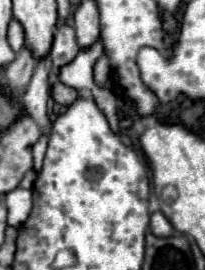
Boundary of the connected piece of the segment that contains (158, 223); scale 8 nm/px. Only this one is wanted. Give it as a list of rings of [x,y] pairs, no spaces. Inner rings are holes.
[[[153,212],[151,218],[149,218],[149,230],[155,234],[155,236],[171,236],[173,234],[173,226],[171,222],[163,216],[163,212]]]

